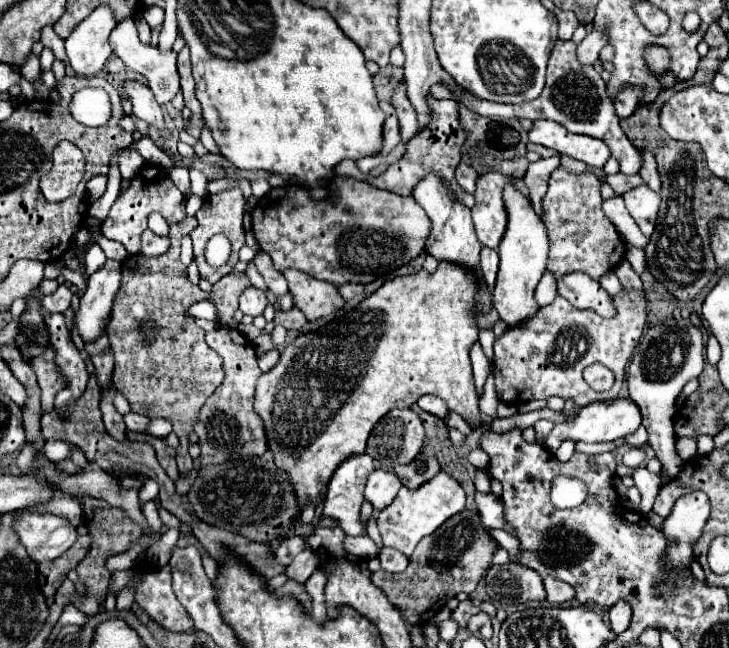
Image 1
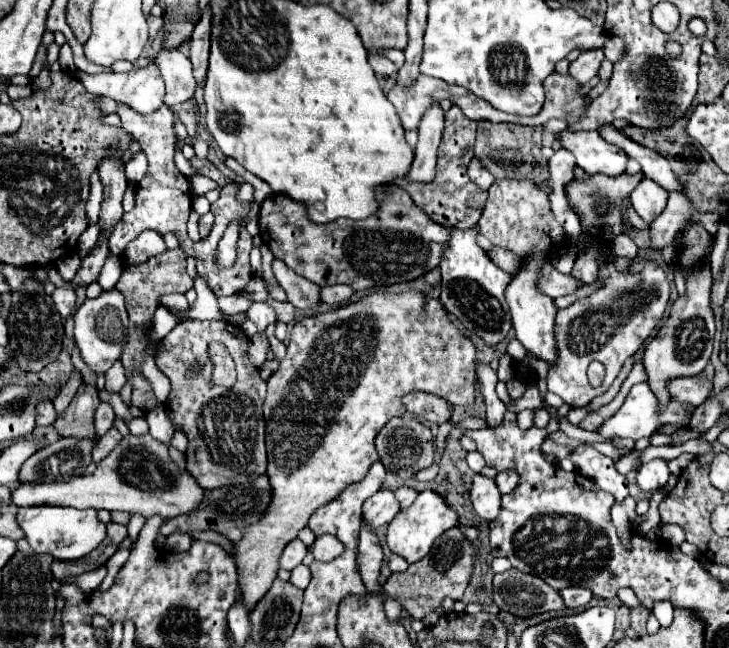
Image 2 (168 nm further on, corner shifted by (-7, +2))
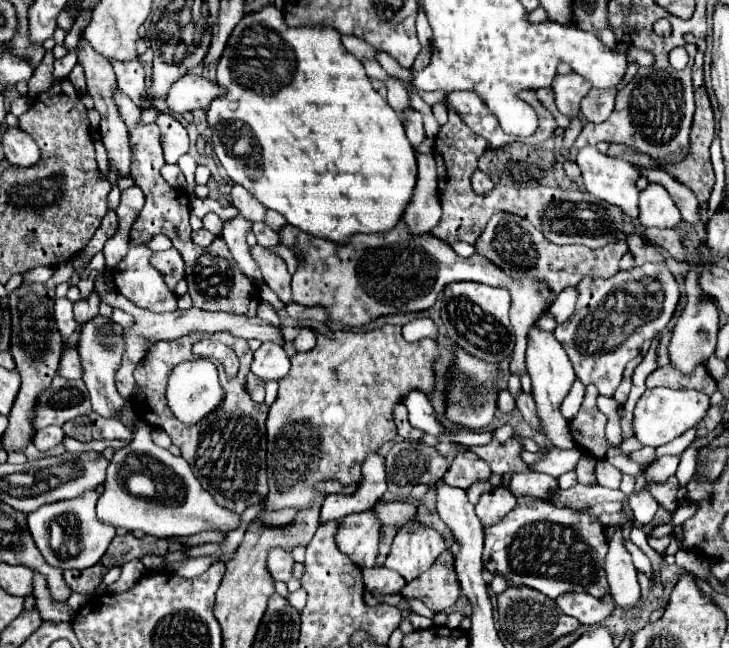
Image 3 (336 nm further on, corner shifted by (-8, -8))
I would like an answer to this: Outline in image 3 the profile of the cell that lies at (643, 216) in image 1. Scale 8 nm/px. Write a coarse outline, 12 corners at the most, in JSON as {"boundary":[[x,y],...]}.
{"boundary":[[654,183],[640,191],[644,227],[676,227],[682,219],[668,191]]}

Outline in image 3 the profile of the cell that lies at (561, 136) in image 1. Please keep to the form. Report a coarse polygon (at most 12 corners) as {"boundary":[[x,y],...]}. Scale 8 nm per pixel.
{"boundary":[[584,147],[576,163],[588,193],[638,217],[640,173]]}

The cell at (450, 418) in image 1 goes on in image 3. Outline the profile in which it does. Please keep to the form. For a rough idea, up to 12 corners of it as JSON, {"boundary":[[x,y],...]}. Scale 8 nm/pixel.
{"boundary":[[460,451],[442,481],[468,489],[488,481],[490,467],[472,451]]}

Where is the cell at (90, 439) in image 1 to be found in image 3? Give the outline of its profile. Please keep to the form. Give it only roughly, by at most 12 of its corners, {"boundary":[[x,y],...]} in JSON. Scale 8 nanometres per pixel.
{"boundary":[[86,415],[64,423],[68,437],[92,441],[92,423]]}

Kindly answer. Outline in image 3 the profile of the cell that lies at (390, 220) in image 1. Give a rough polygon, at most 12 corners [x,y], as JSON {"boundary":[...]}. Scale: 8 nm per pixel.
{"boundary":[[404,219],[334,243],[286,225],[294,303],[360,327],[452,281],[512,295],[512,375],[554,291]]}

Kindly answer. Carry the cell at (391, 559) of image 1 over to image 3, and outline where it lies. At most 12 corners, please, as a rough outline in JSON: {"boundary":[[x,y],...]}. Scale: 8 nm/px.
{"boundary":[[386,567],[362,569],[368,591],[400,593],[406,581]]}

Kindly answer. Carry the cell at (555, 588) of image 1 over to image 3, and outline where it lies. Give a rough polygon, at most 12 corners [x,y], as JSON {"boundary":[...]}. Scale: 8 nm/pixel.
{"boundary":[[566,593],[556,605],[582,625],[598,625],[614,605],[586,593]]}

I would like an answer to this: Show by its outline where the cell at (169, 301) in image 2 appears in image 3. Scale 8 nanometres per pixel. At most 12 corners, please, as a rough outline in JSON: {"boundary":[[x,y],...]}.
{"boundary":[[150,247],[112,269],[116,289],[148,311],[176,311]]}

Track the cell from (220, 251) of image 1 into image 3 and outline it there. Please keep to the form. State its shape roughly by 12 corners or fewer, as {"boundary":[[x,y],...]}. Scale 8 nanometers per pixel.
{"boundary":[[242,215],[224,223],[222,237],[246,277],[260,283],[246,235],[252,223]]}

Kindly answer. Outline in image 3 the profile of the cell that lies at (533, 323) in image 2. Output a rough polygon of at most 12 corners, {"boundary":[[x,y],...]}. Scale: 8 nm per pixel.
{"boundary":[[532,325],[526,367],[542,433],[572,449],[558,407],[574,369],[554,333]]}

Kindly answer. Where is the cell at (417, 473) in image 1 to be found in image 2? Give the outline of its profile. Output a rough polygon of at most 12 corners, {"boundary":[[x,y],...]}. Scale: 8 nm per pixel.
{"boundary":[[409,487],[395,491],[399,507],[405,509],[415,501],[417,491]]}

